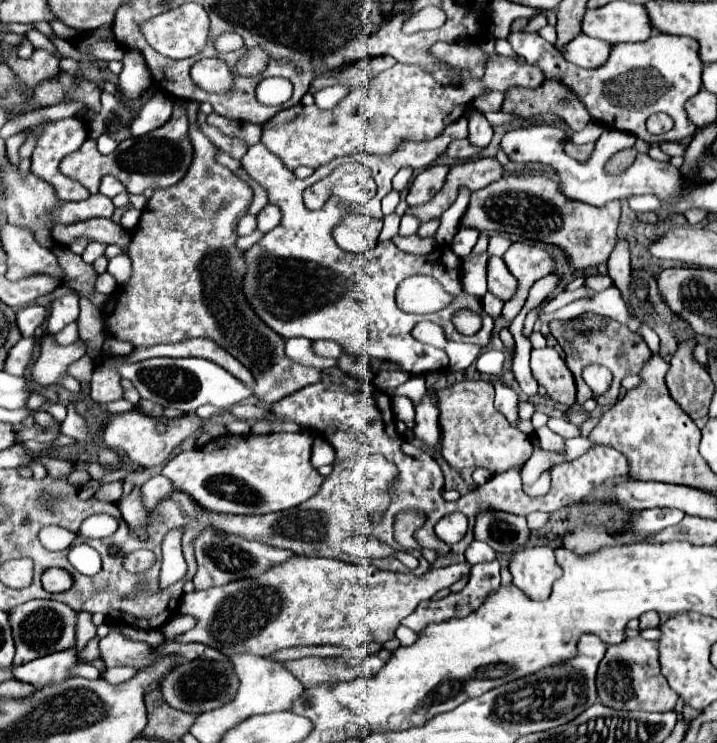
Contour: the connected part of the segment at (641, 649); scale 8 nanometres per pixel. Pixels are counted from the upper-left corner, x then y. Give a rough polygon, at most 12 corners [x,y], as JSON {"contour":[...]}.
{"contour":[[658,642],[608,646],[596,674],[600,704],[674,710]]}

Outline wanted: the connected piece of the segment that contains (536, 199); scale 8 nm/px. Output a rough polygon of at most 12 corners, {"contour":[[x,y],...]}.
{"contour":[[548,176],[472,192],[462,226],[552,244],[604,264],[620,202],[568,200]]}

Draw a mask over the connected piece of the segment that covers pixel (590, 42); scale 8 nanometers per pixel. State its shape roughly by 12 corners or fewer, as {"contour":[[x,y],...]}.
{"contour":[[578,34],[558,52],[572,64],[594,68],[610,52],[604,40]]}

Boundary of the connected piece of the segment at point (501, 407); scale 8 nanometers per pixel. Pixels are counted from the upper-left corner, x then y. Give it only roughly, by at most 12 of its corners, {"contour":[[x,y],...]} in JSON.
{"contour":[[502,380],[494,385],[494,405],[518,428],[518,396]]}

